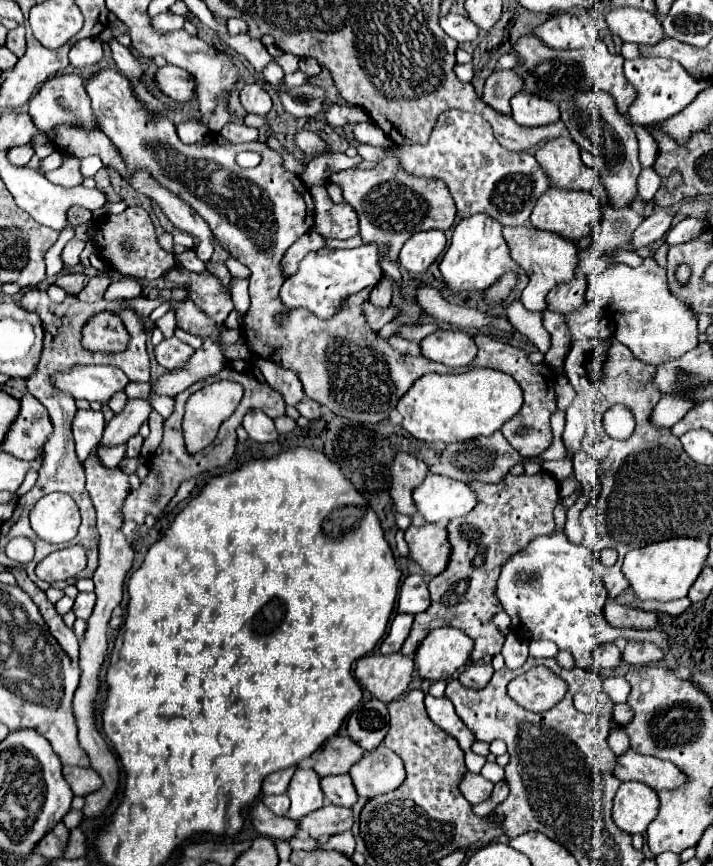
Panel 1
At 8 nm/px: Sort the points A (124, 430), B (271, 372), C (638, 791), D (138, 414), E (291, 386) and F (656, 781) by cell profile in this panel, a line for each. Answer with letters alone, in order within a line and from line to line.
A D
B E
C
F

